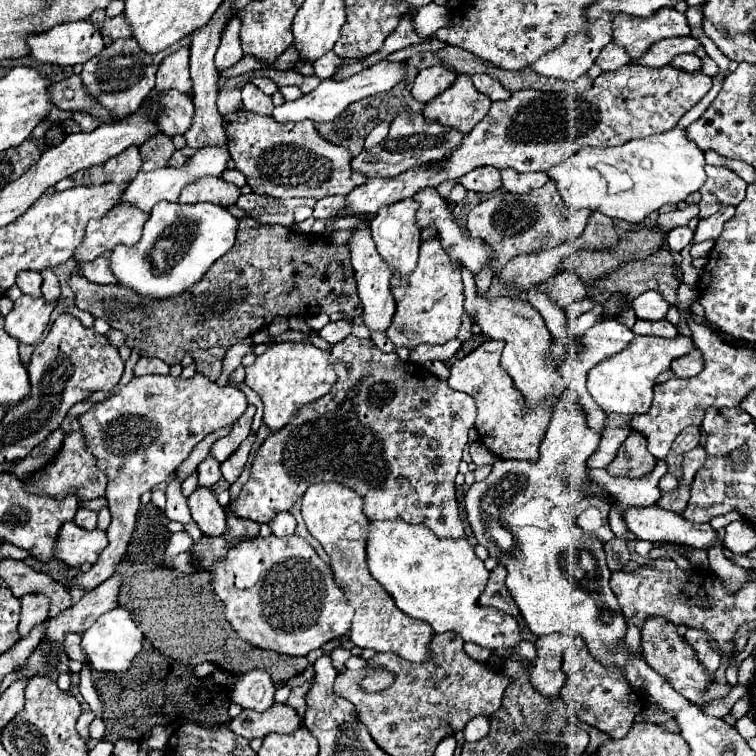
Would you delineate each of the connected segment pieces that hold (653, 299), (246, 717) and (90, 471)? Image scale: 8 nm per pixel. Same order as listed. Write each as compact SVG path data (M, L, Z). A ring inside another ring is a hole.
M646 291L646 293L638 295L630 305L636 311L638 319L648 319L648 321L664 319L666 317L666 311L670 307L664 301L664 297L660 297L656 291Z
M274 703L268 711L242 711L240 705L230 705L228 715L232 717L230 729L236 735L246 739L266 737L268 733L284 733L290 735L298 727L302 727L302 717L288 703ZM238 715L238 717L236 717ZM236 717L236 719L234 719Z
M76 433L76 435L66 435L58 457L44 471L40 471L36 477L24 479L24 483L26 483L26 489L32 493L42 493L42 495L48 495L54 499L62 499L68 493L74 493L74 495L78 495L80 501L84 501L84 499L104 497L106 475L96 467L96 459L86 451L82 435Z

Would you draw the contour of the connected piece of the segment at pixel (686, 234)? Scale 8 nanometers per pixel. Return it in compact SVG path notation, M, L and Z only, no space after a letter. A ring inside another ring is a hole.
M676 227L676 229L672 229L672 231L668 233L666 243L668 243L670 249L682 251L686 245L692 243L692 239L694 239L694 233L692 233L688 227Z

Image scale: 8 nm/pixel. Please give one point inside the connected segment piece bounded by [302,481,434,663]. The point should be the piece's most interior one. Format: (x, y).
(332, 512)

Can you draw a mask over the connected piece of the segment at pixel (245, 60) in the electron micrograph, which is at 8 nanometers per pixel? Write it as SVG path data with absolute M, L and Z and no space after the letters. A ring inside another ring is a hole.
M242 57L234 67L230 67L230 69L226 69L226 71L222 71L220 75L224 77L224 79L230 79L230 77L236 77L236 75L242 75L242 73L246 73L246 71L252 71L252 69L262 69L264 65L260 65L260 63L256 63L256 59L252 59L252 57Z

